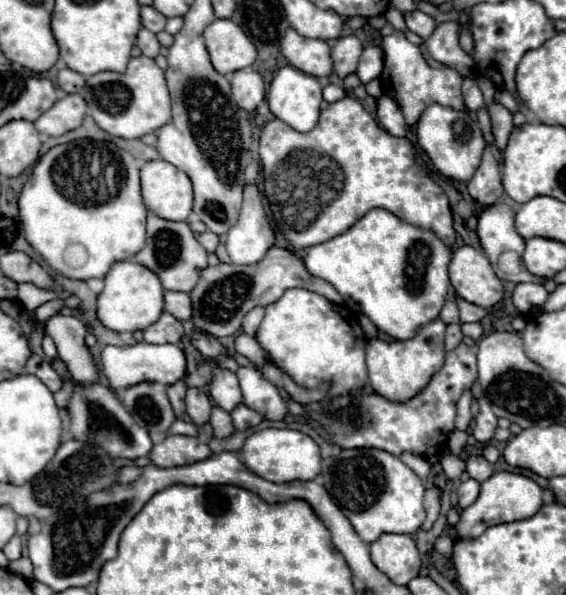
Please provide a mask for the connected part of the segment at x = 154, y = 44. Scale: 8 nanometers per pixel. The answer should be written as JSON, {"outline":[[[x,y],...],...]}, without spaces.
{"outline":[[[141,28],[141,30],[139,30],[139,34],[137,34],[137,46],[139,46],[141,52],[143,52],[145,56],[149,56],[149,58],[155,58],[155,56],[159,54],[159,48],[161,48],[161,44],[159,44],[157,38],[155,38],[155,34],[149,32],[147,28]]]}

